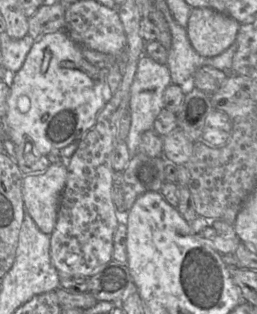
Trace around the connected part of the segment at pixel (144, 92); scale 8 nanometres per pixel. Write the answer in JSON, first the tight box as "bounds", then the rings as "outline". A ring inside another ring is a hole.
{"bounds":[125,55,172,157],"outline":[[[146,55],[140,57],[130,89],[128,109],[131,126],[125,140],[131,157],[139,153],[141,135],[153,129],[156,117],[164,108],[164,91],[170,84],[172,81],[167,65]]]}

